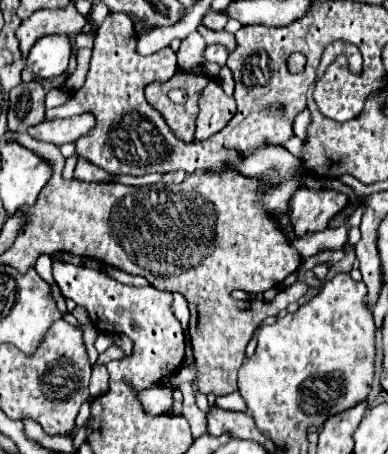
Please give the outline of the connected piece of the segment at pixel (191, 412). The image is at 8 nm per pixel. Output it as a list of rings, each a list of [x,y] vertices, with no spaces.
[[[184,383],[178,389],[183,395],[183,410],[181,415],[190,424],[193,438],[199,438],[207,432],[206,414],[197,407],[195,394],[190,384]]]

